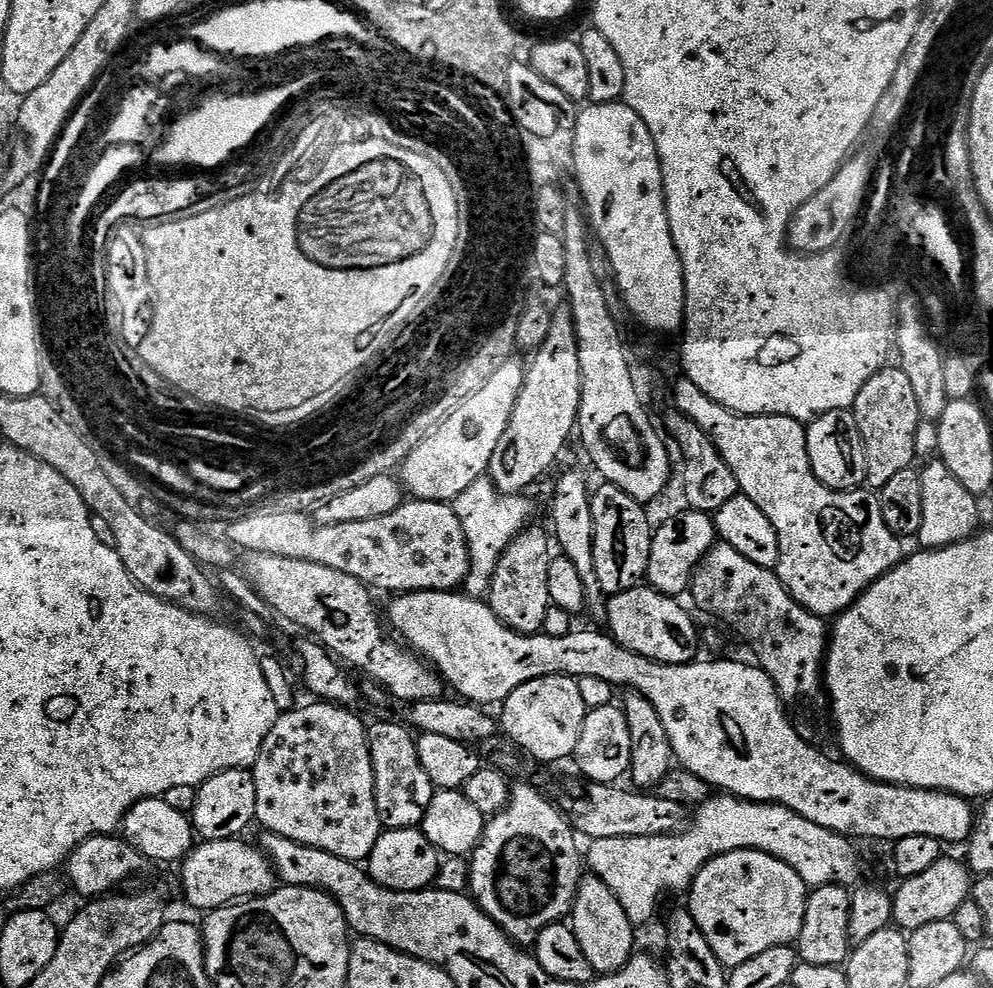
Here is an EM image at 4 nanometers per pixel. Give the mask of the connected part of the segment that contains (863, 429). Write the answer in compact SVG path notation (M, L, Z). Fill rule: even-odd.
M885 366L878 374L874 374L870 382L858 390L858 398L850 411L856 419L860 444L864 448L862 476L868 479L869 489L879 490L886 486L886 482L890 482L890 478L894 478L894 474L913 467L917 459L914 434L918 434L921 418L918 398L914 398L910 378L906 378L900 367Z

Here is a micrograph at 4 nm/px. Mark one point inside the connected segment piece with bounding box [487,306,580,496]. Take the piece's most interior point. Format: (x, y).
(547, 411)

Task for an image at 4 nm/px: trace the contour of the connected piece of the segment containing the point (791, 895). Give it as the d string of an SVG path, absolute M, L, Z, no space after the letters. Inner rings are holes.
M747 848L746 850L738 850L737 852L727 852L721 856L714 857L713 860L709 860L706 867L694 878L692 887L687 893L687 896L689 896L688 901L686 901L686 907L688 911L691 912L694 922L698 926L698 930L702 930L706 942L710 942L710 950L714 950L714 954L720 959L720 963L724 965L725 969L731 970L737 968L742 962L746 962L750 958L754 958L774 946L782 946L783 944L791 945L793 942L799 941L800 931L804 925L806 906L808 905L809 891L808 885L802 882L802 878L795 870L790 866L786 866L786 862L782 862L778 858L774 858L765 852L755 852Z

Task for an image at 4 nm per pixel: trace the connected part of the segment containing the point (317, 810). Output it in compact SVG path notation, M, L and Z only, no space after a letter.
M312 702L293 712L281 711L250 771L258 790L255 823L266 832L290 838L302 846L326 850L338 858L367 861L382 831L374 802L374 766L368 745L368 728L347 707Z

